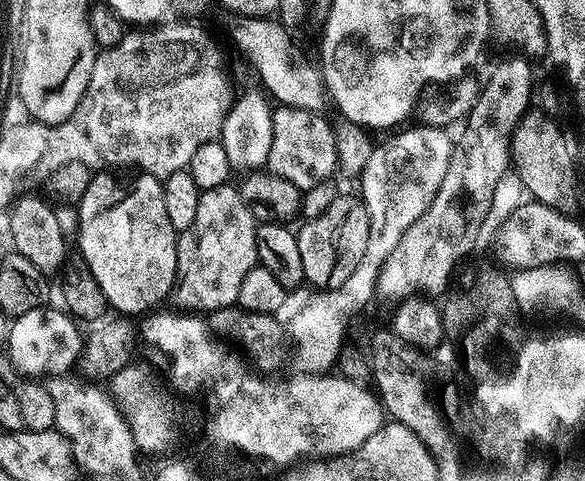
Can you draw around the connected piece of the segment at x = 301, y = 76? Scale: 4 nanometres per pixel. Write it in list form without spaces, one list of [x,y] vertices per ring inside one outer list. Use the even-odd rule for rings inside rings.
[[[237,16],[232,19],[234,22],[229,26],[229,34],[233,37],[233,42],[249,57],[249,62],[253,65],[255,73],[261,77],[263,85],[269,89],[267,92],[270,99],[278,98],[276,101],[282,106],[290,106],[291,108],[303,108],[304,110],[324,111],[327,106],[327,91],[325,88],[325,79],[321,76],[321,71],[316,65],[309,63],[309,58],[293,43],[294,36],[288,29],[272,17],[263,18],[247,18]]]

